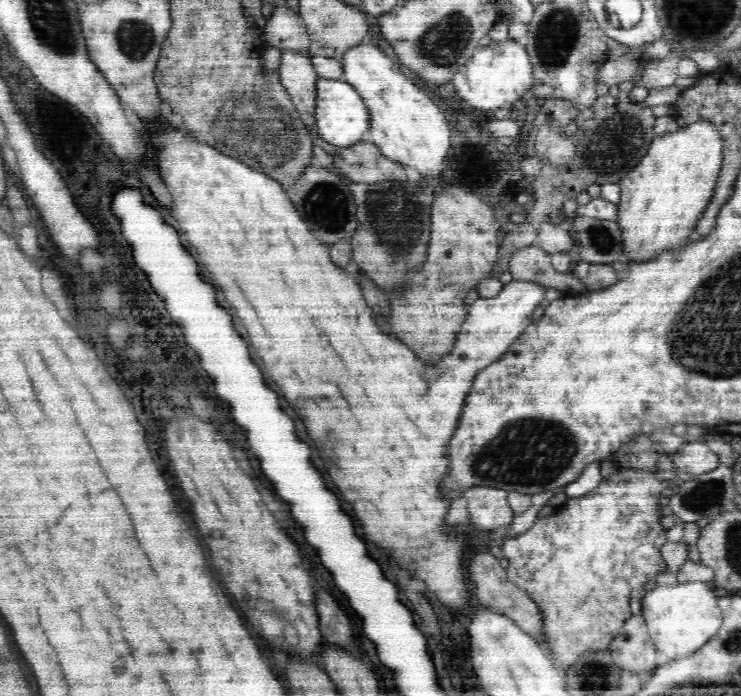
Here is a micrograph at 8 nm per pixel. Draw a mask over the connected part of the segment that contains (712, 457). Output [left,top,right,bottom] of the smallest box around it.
[670,441,718,475]

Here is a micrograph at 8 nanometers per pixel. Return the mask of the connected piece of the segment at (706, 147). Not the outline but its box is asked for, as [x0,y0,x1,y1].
[617,119,724,262]

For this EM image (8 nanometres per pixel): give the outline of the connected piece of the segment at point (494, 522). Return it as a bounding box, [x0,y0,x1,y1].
[463,485,516,531]

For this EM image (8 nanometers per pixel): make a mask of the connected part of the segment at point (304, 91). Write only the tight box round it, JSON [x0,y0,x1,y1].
[278,51,320,136]

